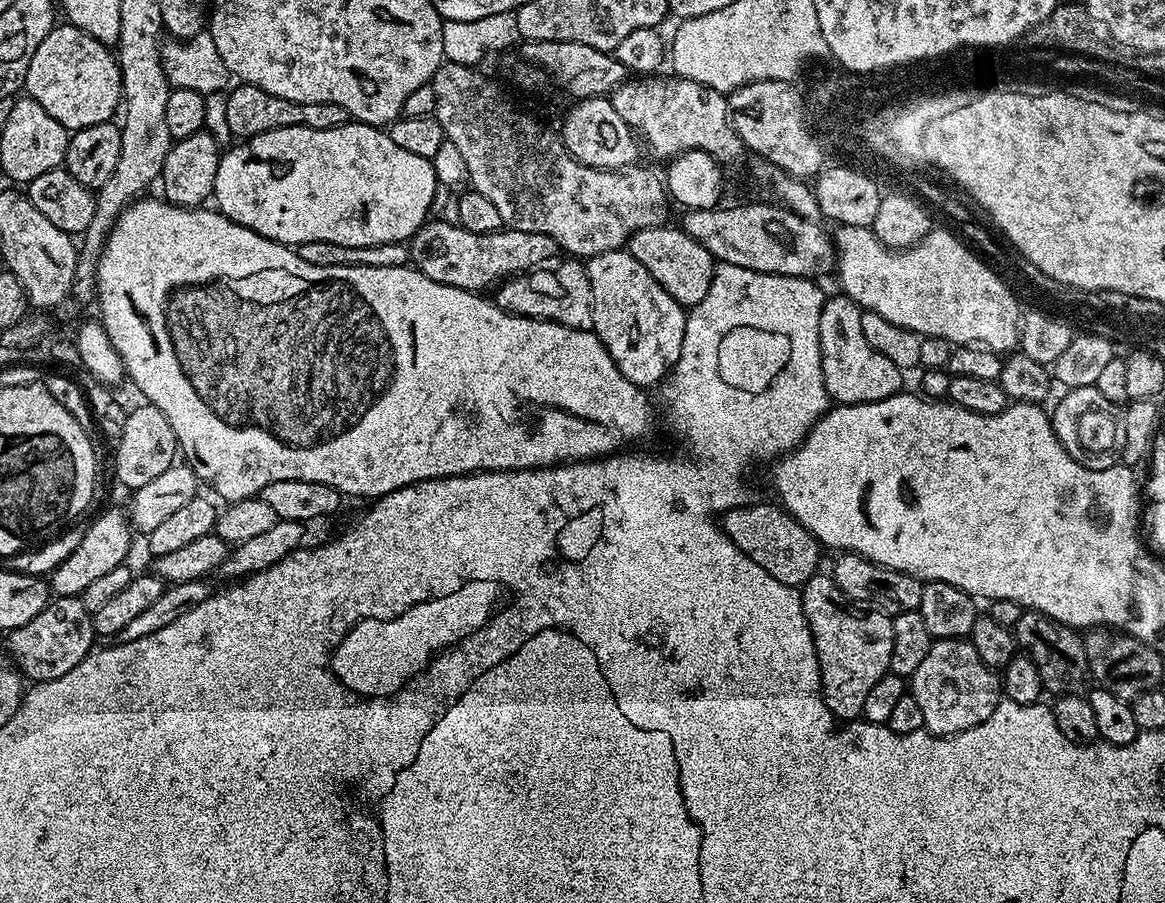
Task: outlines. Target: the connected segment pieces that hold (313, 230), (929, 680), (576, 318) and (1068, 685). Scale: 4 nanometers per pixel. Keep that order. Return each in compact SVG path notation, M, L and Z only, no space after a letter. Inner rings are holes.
M349 122L340 124L337 128L326 130L314 130L310 126L282 126L278 130L266 130L257 136L247 137L237 148L232 148L221 155L218 162L218 174L214 178L214 190L212 196L216 200L215 207L225 216L233 220L235 224L246 226L262 238L270 238L279 244L295 246L306 242L334 242L338 246L354 246L365 248L366 246L382 246L383 244L398 244L411 241L419 228L423 228L429 219L428 211L436 200L438 183L435 176L435 168L431 160L418 158L418 154L410 154L402 150L388 136L383 127L374 124L362 124Z
M971 639L933 640L930 654L926 654L922 666L910 678L910 694L922 709L927 731L933 736L956 736L962 730L986 722L994 714L1002 699L1002 680L978 658Z
M564 258L557 268L541 266L522 276L511 277L499 285L498 303L515 316L529 316L535 320L549 320L578 330L592 327L592 291L588 281L588 269L579 259Z
M1024 610L1019 614L1021 616L1017 618L1016 624L1014 623L1016 643L1022 649L1023 655L1029 656L1034 666L1038 666L1038 674L1044 683L1045 693L1053 692L1052 696L1056 698L1081 695L1090 684L1084 636L1077 629L1068 628L1040 612Z

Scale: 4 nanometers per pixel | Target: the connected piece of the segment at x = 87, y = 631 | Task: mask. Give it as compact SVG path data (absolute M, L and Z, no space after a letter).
M56 596L34 619L26 622L26 626L13 628L7 633L6 640L8 652L12 655L11 663L19 668L29 681L39 682L62 678L62 674L74 670L74 666L78 666L78 662L82 662L82 658L86 658L88 653L93 651L98 637L96 627L92 624L92 613L88 612L80 596Z

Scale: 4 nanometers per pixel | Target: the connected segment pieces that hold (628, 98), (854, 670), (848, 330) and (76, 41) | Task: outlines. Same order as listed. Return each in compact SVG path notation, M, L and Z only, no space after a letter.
M653 74L647 77L647 80L637 80L638 82L628 80L610 93L614 110L618 110L619 117L644 144L646 142L652 147L654 155L673 158L686 151L700 150L712 155L724 166L734 163L740 155L745 155L744 143L738 138L732 125L732 117L728 115L728 96L725 93L675 74L664 75Z
M817 574L809 578L802 585L800 601L804 607L806 622L810 626L810 634L818 658L820 689L824 692L826 706L837 721L851 722L863 713L866 694L874 687L874 682L878 682L878 678L882 678L889 672L890 654L894 646L892 616L887 611L873 610L871 607L861 606L857 601L851 600L828 574L824 576Z
M843 294L829 295L818 318L822 374L829 397L837 405L869 404L896 395L905 387L905 373L890 358L878 354L862 335L862 310Z
M61 23L42 38L34 58L30 58L24 79L27 95L66 129L109 123L121 107L122 89L117 57L108 52L109 45L98 43L73 24Z

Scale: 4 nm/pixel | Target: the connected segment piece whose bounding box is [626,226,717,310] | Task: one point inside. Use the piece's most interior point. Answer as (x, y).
(684, 268)

